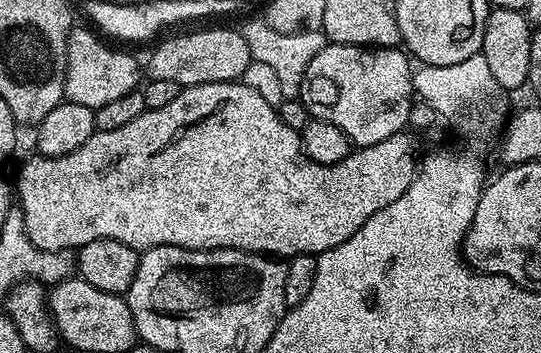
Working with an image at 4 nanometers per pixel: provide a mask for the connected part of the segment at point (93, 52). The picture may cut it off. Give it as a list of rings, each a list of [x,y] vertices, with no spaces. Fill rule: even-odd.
[[[76,27],[68,34],[68,62],[64,71],[64,96],[67,100],[82,103],[82,107],[90,107],[94,111],[102,107],[102,103],[111,103],[112,100],[119,99],[120,96],[137,88],[141,77],[140,69],[130,54],[103,45],[98,39],[100,37],[91,28],[89,29]]]

